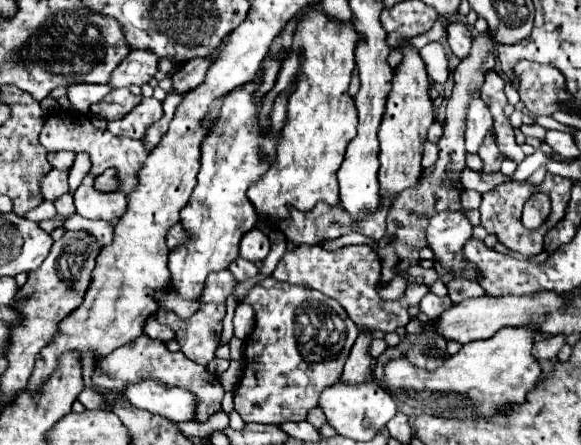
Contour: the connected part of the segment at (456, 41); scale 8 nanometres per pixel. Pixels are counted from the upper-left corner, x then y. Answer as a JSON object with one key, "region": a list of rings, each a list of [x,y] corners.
{"region":[[[451,23],[447,27],[447,41],[453,49],[453,53],[459,57],[459,59],[465,59],[469,55],[469,49],[473,45],[473,33],[471,29],[467,29],[467,25],[463,23]]]}

